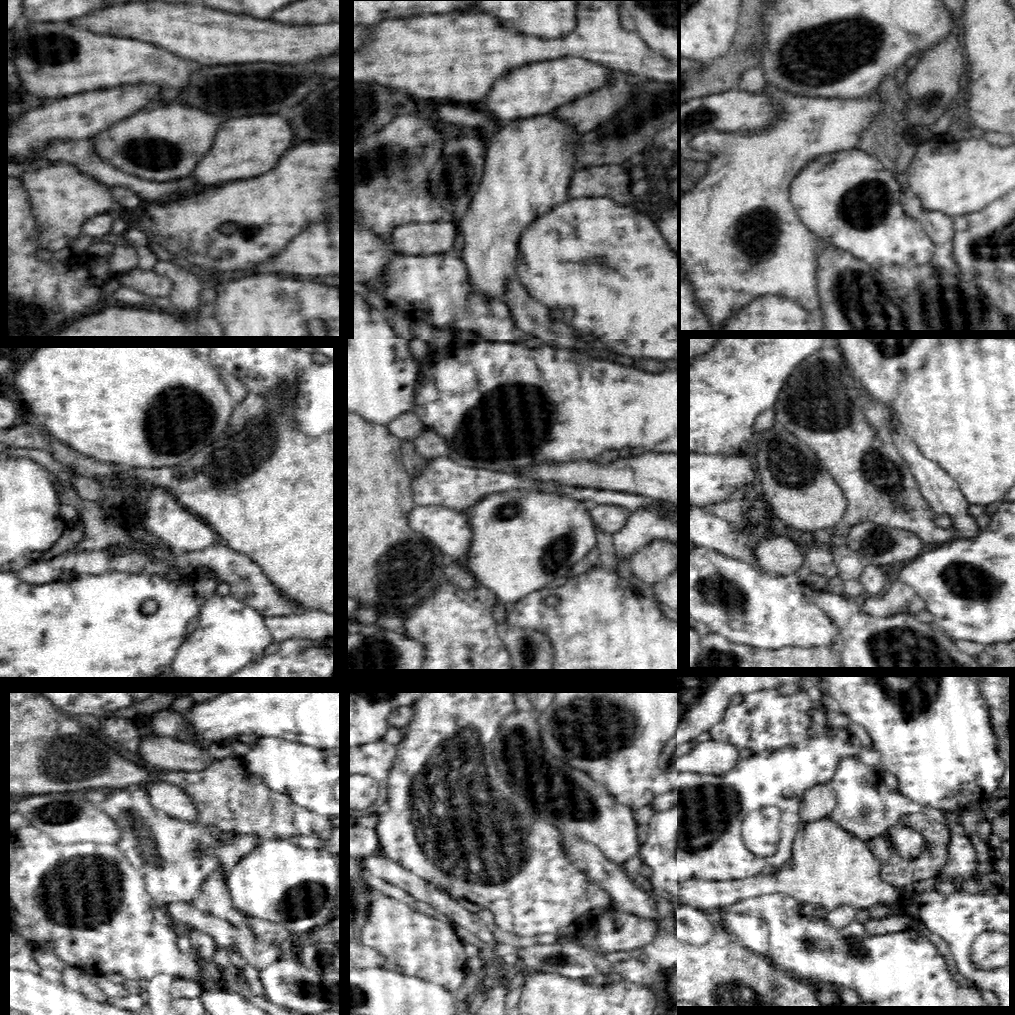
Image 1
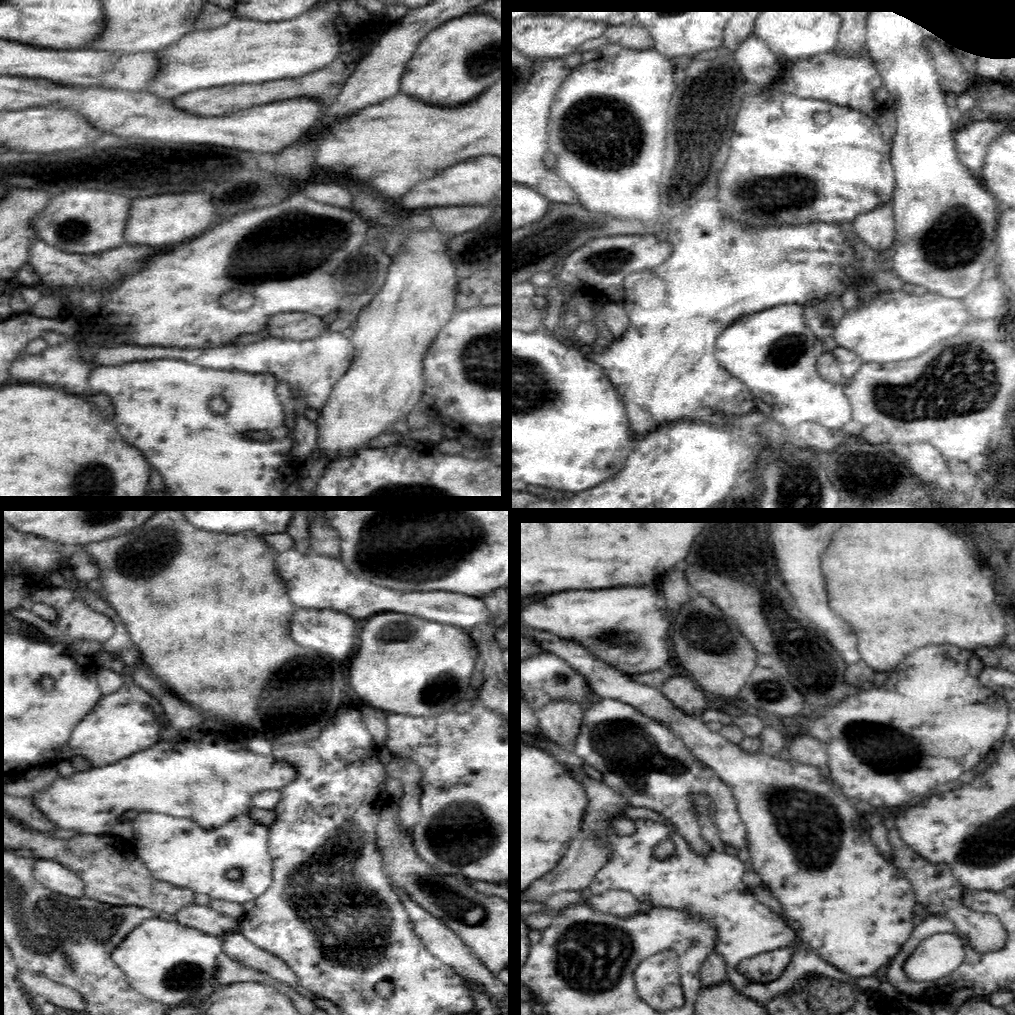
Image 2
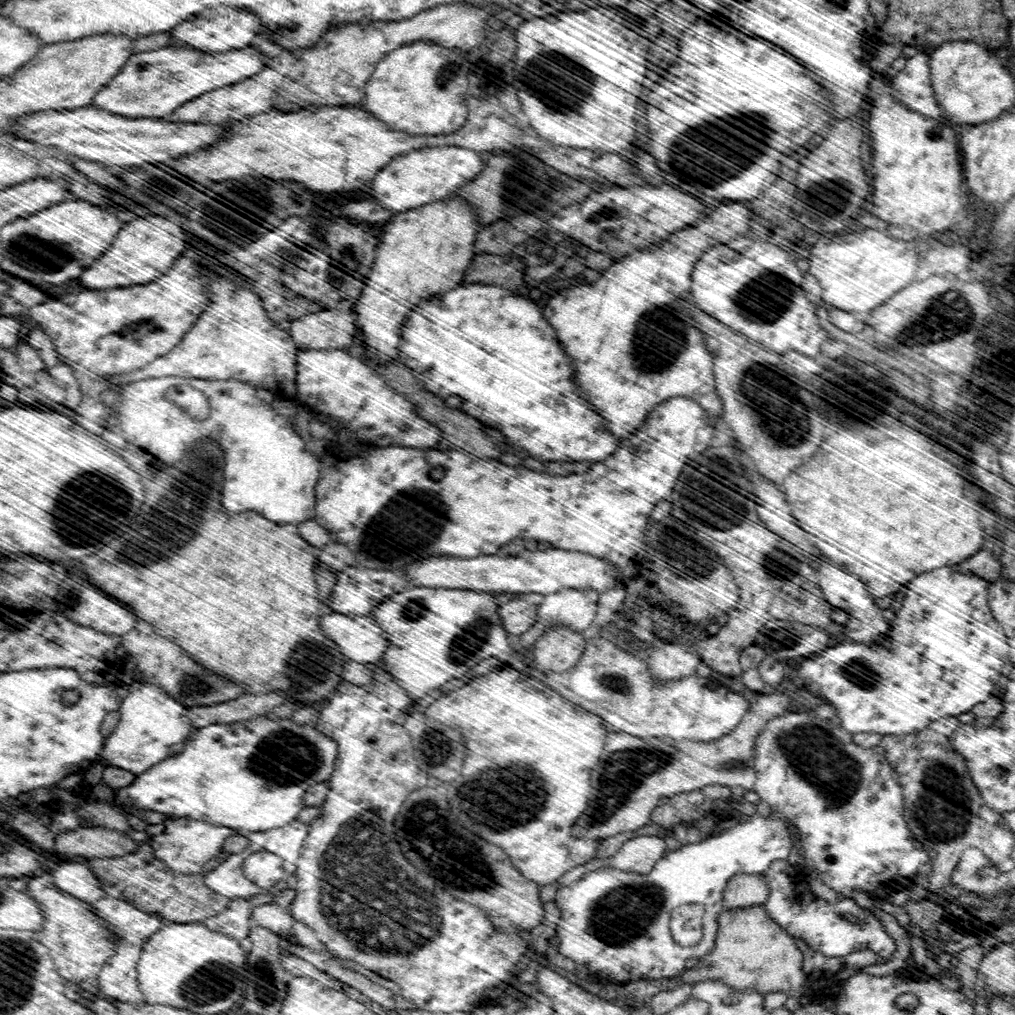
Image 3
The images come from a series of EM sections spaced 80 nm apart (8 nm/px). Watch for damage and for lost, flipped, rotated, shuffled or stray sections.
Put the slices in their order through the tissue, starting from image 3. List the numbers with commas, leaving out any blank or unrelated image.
3, 1, 2

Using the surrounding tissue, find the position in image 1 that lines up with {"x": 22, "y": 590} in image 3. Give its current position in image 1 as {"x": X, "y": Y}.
{"x": 103, "y": 500}

